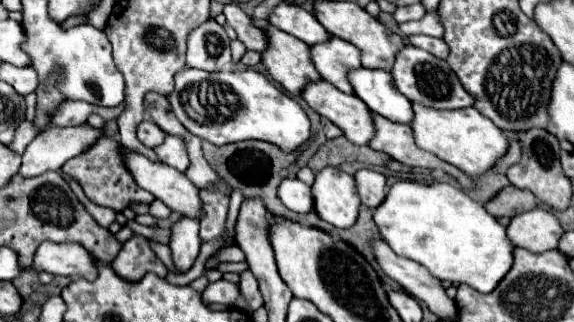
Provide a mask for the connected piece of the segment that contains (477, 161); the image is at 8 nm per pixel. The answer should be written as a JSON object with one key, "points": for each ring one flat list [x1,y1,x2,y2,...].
{"points":[[412,103,412,109,414,109,414,119,410,127,414,131,416,145,472,177,490,171,490,167,508,149,508,139,504,131,500,131,488,117,480,115,474,107,442,111,442,109,422,105,422,103]]}

